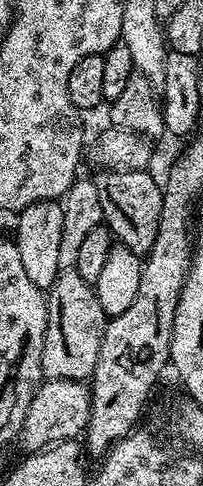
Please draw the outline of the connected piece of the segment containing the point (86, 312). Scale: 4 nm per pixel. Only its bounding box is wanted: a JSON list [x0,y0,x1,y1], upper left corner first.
[38,267,109,382]

